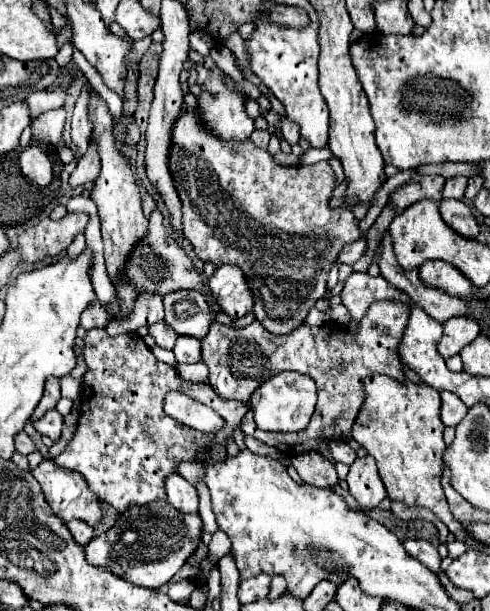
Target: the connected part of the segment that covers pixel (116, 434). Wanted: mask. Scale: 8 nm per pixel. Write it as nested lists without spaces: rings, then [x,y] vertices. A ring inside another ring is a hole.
[[[101,328],[87,330],[83,354],[87,370],[81,388],[79,424],[55,462],[83,474],[89,488],[117,512],[165,500],[165,478],[175,474],[181,462],[195,462],[213,442],[225,444],[233,438],[235,428],[241,426],[241,418],[247,412],[247,406],[241,402],[219,398],[207,382],[183,380],[173,366],[153,356],[137,334],[111,338]],[[173,390],[211,406],[227,420],[225,432],[207,436],[169,418],[163,412],[163,404],[165,394]]]

